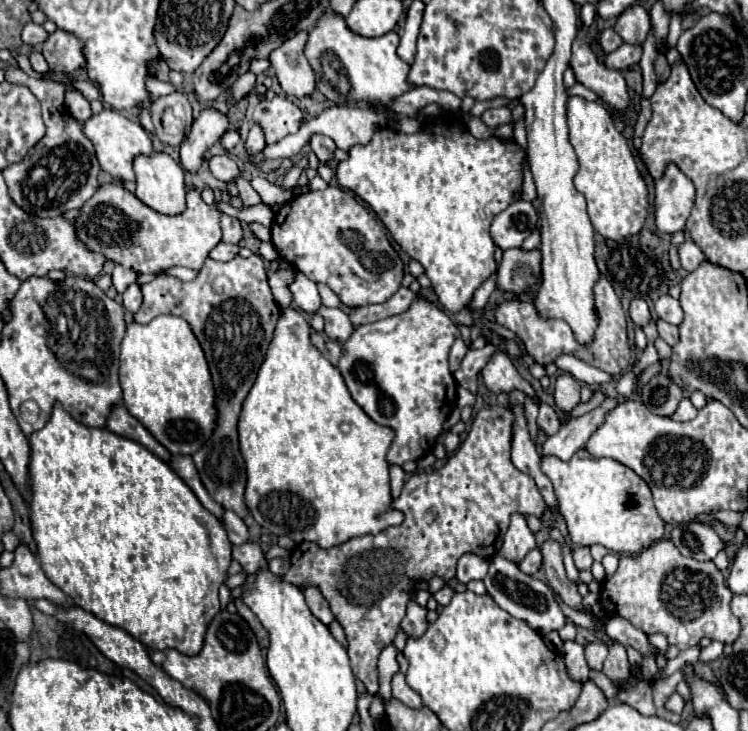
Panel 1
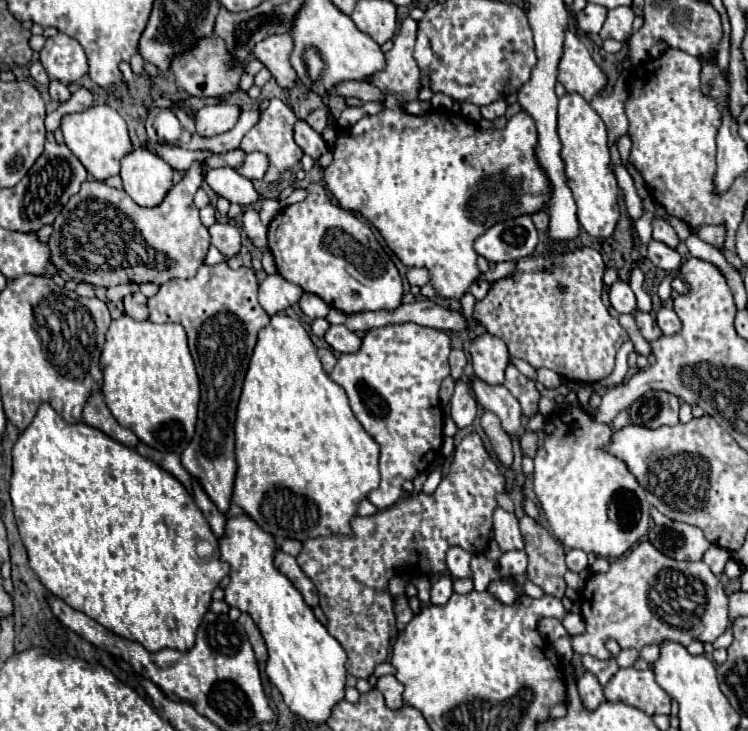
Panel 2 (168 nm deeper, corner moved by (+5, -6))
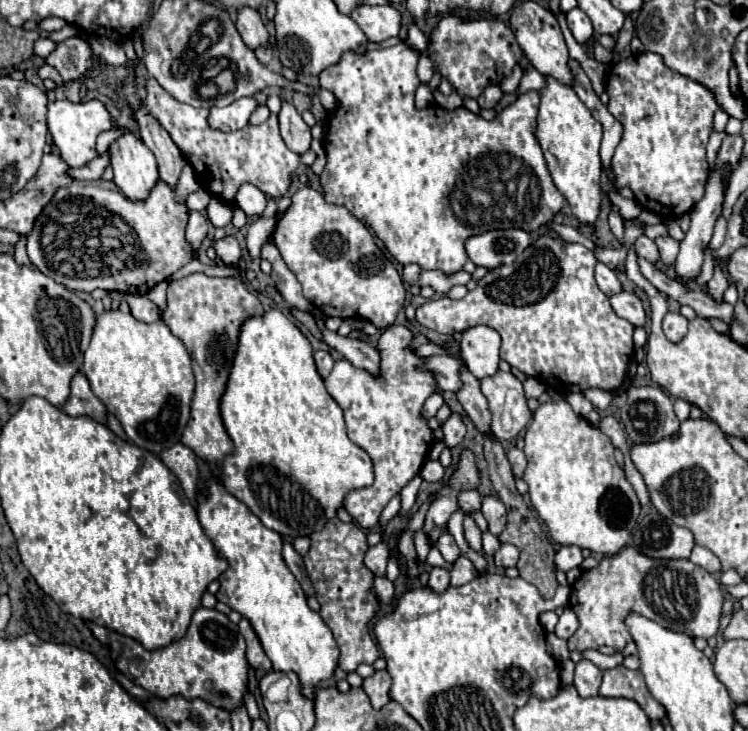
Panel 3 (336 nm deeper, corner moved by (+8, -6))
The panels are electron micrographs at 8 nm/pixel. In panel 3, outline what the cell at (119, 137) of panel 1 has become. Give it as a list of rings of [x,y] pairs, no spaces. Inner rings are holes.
[[[90,99],[82,103],[70,103],[70,101],[54,101],[48,103],[48,131],[52,133],[54,145],[60,149],[60,157],[70,163],[70,167],[86,167],[92,159],[98,157],[96,153],[96,139],[102,131],[108,131],[114,127],[112,115],[100,99]]]

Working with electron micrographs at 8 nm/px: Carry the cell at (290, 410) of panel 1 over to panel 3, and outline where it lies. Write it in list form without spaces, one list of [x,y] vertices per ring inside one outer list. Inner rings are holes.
[[[270,309],[266,311],[262,317],[254,317],[254,319],[248,319],[244,325],[242,325],[242,335],[238,339],[238,355],[234,357],[234,367],[230,371],[230,379],[228,379],[228,387],[226,387],[226,395],[222,397],[222,419],[224,419],[224,427],[230,435],[230,439],[234,441],[234,453],[228,455],[224,461],[222,461],[222,477],[224,477],[224,487],[230,495],[234,495],[238,501],[246,503],[248,509],[272,531],[280,533],[280,535],[286,535],[290,539],[302,535],[310,535],[314,531],[322,531],[324,525],[336,517],[338,509],[344,505],[344,497],[354,491],[354,489],[360,489],[360,487],[368,487],[374,483],[374,467],[372,467],[372,459],[370,455],[358,447],[356,443],[352,443],[346,435],[346,423],[344,423],[344,415],[342,415],[342,409],[340,405],[332,399],[332,395],[326,391],[324,387],[324,381],[322,377],[318,375],[316,371],[316,365],[314,365],[314,351],[312,351],[312,345],[310,341],[302,335],[302,331],[286,317],[282,315],[278,309]]]

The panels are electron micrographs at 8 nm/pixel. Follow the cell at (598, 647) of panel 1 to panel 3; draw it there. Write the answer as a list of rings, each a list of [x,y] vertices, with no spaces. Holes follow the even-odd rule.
[[[624,547],[618,555],[604,557],[598,567],[584,571],[582,577],[574,581],[570,607],[578,615],[580,627],[568,639],[568,647],[570,651],[586,651],[610,645],[622,651],[632,641],[626,625],[630,613],[644,615],[664,629],[686,633],[688,637],[710,639],[718,635],[722,603],[724,593],[720,591],[720,581],[692,561],[652,559],[634,547]]]

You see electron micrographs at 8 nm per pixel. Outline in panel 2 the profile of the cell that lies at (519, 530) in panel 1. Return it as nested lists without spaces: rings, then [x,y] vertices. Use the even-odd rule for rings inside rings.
[[[497,507],[493,513],[493,531],[495,531],[495,541],[503,551],[523,549],[523,537],[519,533],[519,523],[515,513]]]

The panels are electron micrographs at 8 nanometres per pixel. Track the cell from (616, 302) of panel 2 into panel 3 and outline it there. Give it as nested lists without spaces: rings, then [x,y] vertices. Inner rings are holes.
[[[598,263],[598,265],[596,265],[596,283],[598,283],[600,291],[602,291],[604,295],[608,295],[608,297],[622,293],[622,283],[620,283],[620,279],[618,279],[616,273],[614,273],[610,267],[606,267],[604,263]]]

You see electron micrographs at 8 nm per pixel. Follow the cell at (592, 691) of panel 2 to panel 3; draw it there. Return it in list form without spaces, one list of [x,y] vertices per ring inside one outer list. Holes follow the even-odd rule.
[[[586,659],[576,663],[574,687],[580,693],[580,697],[596,697],[600,683],[602,683],[602,671],[594,663],[590,663]]]

